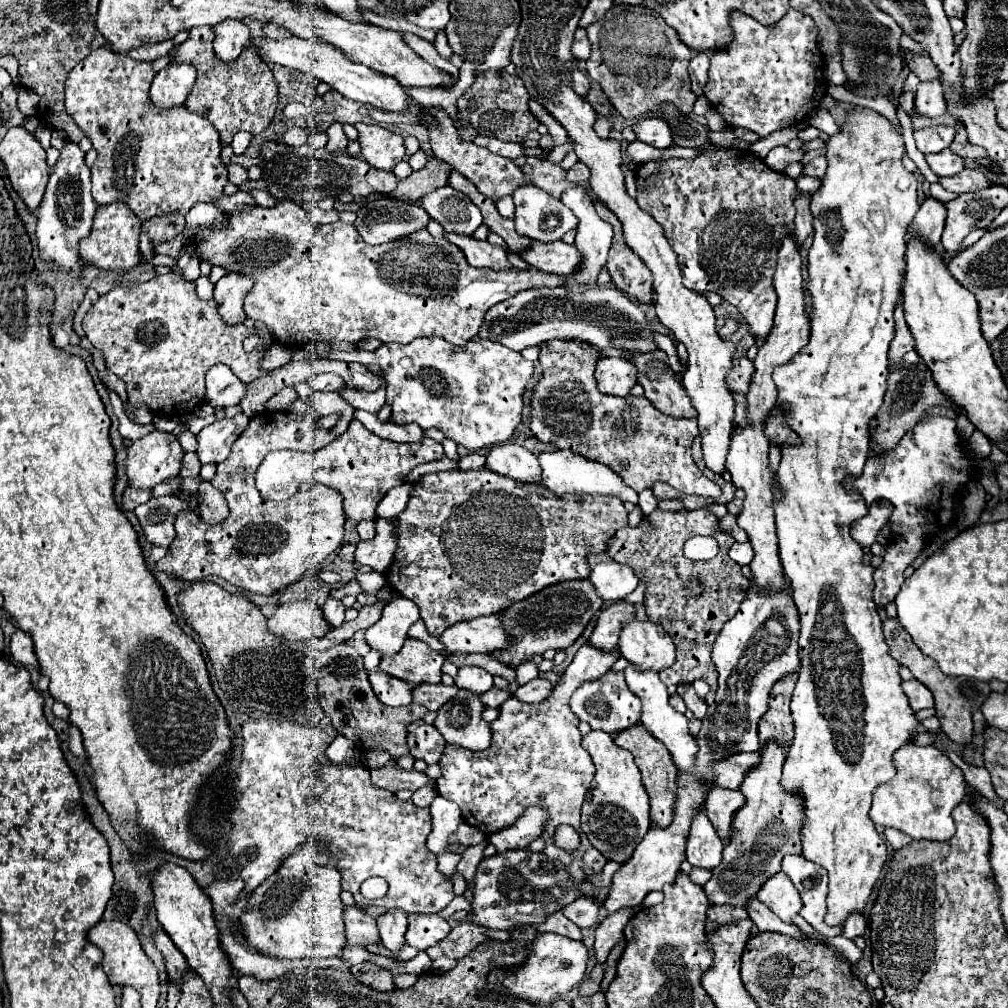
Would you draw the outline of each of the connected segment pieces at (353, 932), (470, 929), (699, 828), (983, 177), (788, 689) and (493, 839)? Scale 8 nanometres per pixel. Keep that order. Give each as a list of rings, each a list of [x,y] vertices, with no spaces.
[[[349,906],[343,912],[345,928],[347,928],[347,944],[351,946],[369,946],[379,942],[379,932],[375,918],[361,912],[357,906]]]
[[[463,922],[463,924],[455,926],[441,942],[431,946],[427,950],[427,954],[431,960],[437,960],[441,956],[461,960],[469,950],[473,950],[477,944],[481,944],[485,940],[487,940],[487,936],[483,934],[483,930],[479,926]]]
[[[699,806],[691,818],[691,830],[687,838],[687,860],[693,866],[715,868],[721,862],[723,842],[717,836],[711,820],[705,814],[705,808]]]
[[[965,168],[961,174],[955,174],[951,178],[941,178],[939,180],[941,186],[949,192],[955,192],[955,194],[963,194],[963,192],[977,192],[977,190],[983,190],[983,188],[989,188],[993,186],[989,176],[977,168]]]
[[[791,674],[789,678],[783,678],[773,686],[773,694],[769,700],[769,710],[761,716],[759,722],[759,738],[761,746],[769,740],[781,742],[781,746],[789,746],[793,740],[793,718],[789,710],[791,694],[797,682],[797,674]]]
[[[533,806],[513,826],[509,826],[509,828],[505,828],[501,832],[491,834],[489,842],[495,846],[497,854],[505,854],[507,850],[525,848],[531,840],[541,836],[545,820],[547,820],[545,810],[539,810],[537,806]]]

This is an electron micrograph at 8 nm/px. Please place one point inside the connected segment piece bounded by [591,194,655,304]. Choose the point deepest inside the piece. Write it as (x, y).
(629, 274)

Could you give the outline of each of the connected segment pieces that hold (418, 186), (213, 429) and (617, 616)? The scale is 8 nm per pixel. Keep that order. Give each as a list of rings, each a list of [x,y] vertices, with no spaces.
[[[433,156],[425,164],[425,168],[413,172],[409,178],[399,180],[395,192],[391,192],[389,196],[395,196],[399,200],[421,200],[425,194],[433,192],[437,186],[447,184],[449,172],[451,172],[451,166]]]
[[[237,414],[235,418],[221,418],[211,426],[205,426],[197,434],[197,458],[201,464],[219,464],[231,452],[231,444],[239,438],[239,434],[247,428],[249,418],[245,414]]]
[[[615,602],[611,606],[607,606],[597,624],[595,624],[595,630],[591,634],[591,638],[587,640],[591,646],[595,646],[597,650],[601,652],[609,652],[609,654],[615,654],[619,652],[617,650],[617,638],[619,638],[619,632],[621,632],[621,626],[625,622],[629,622],[629,618],[635,616],[635,610],[633,610],[633,604],[627,604],[627,602]]]

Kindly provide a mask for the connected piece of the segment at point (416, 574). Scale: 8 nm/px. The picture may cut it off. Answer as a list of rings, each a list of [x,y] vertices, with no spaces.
[[[479,468],[479,470],[471,470],[471,472],[463,472],[463,470],[451,470],[451,472],[437,472],[437,474],[425,474],[419,480],[419,486],[415,488],[415,492],[411,494],[407,508],[397,516],[399,518],[399,540],[397,540],[397,550],[395,550],[395,558],[391,568],[383,574],[387,584],[397,590],[399,594],[403,594],[405,598],[413,600],[419,610],[421,610],[421,618],[427,626],[427,630],[433,636],[439,636],[447,626],[461,622],[461,620],[469,620],[469,618],[477,618],[477,616],[489,616],[489,614],[497,614],[501,610],[505,610],[505,606],[527,598],[529,594],[535,594],[537,590],[543,590],[549,584],[557,584],[563,580],[577,580],[577,578],[589,578],[589,564],[587,564],[587,556],[589,552],[605,552],[607,550],[607,540],[623,526],[627,526],[627,510],[623,506],[623,502],[619,498],[579,498],[579,496],[565,496],[565,498],[557,498],[555,494],[549,494],[547,490],[541,490],[541,486],[537,484],[523,484],[523,482],[513,482],[511,478],[501,478],[499,474],[493,474],[491,470]]]

